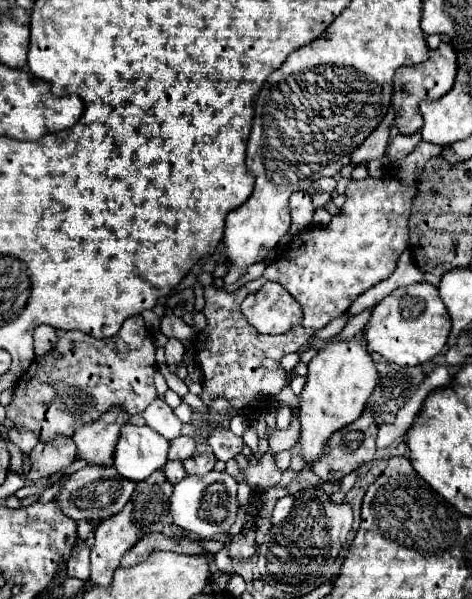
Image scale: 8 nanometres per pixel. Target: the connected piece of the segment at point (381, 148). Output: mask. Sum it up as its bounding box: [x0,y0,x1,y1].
[352,119,390,163]

